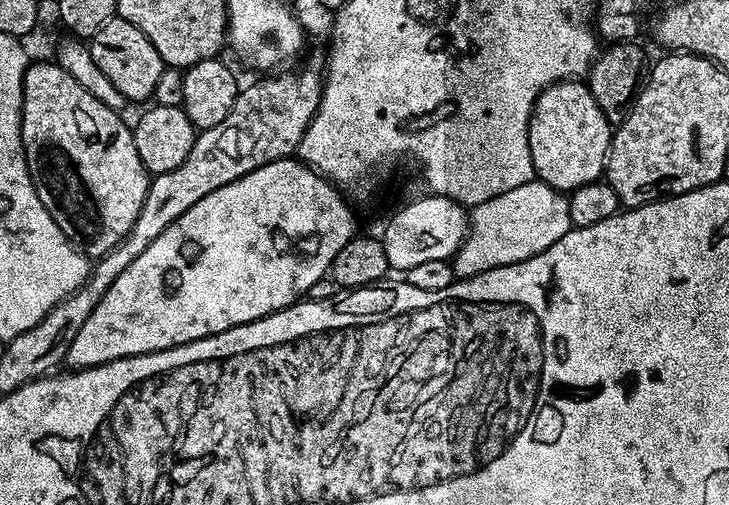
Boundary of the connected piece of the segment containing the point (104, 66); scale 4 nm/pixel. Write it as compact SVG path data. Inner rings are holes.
M115 15L91 37L90 47L94 62L98 62L98 70L102 70L102 74L114 82L114 87L124 95L125 101L147 101L151 97L154 86L158 86L158 74L162 74L166 65L158 50L154 50L150 38L146 38L138 26Z

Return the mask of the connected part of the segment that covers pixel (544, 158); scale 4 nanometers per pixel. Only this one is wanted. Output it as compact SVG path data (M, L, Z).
M557 80L540 92L530 114L528 141L535 179L565 194L601 179L606 172L613 131L606 114L602 114L598 102L594 102L594 94L590 94L587 83Z

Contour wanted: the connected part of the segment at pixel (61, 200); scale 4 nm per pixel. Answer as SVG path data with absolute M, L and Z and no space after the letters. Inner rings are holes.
M55 62L29 63L24 71L24 101L20 113L24 157L34 190L38 198L42 198L42 206L50 210L50 218L58 222L58 230L62 230L85 256L105 256L134 226L150 183L150 173L142 166L142 158L138 158L129 121L127 124L117 109L102 106L94 94L82 90L82 86Z

